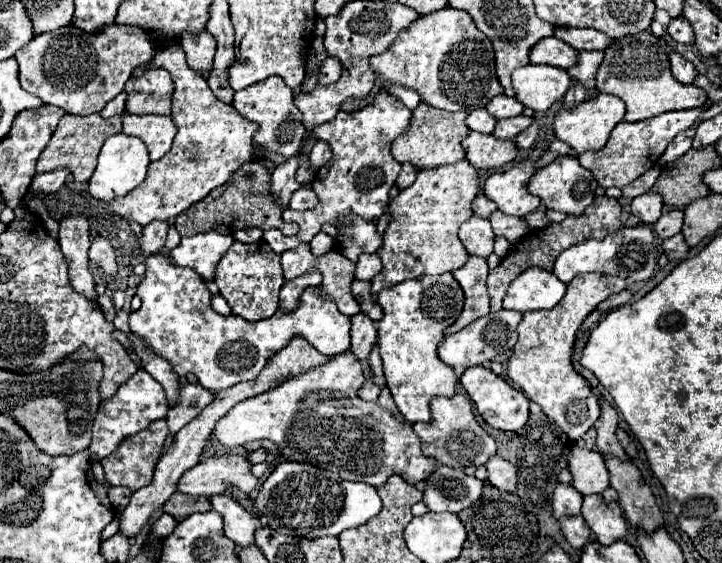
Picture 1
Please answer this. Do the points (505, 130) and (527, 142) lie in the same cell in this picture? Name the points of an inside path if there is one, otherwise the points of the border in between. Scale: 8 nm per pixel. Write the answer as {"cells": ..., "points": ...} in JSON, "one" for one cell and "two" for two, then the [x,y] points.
{"cells":"two","points":[[514,140],[521,132],[523,132],[525,128],[528,128],[532,124],[533,118]]}

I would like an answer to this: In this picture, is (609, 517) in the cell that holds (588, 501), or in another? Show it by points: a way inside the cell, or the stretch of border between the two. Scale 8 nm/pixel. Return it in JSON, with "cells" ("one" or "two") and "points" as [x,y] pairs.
{"cells":"one","points":[[599,514]]}

